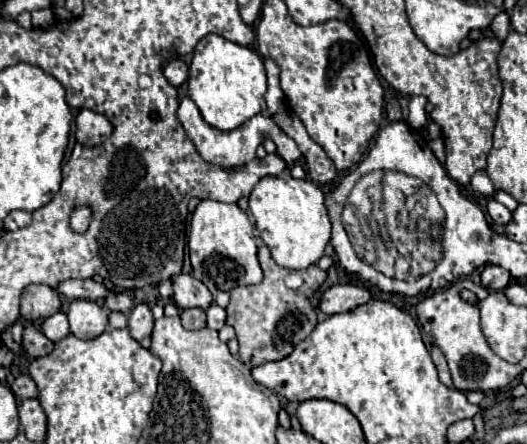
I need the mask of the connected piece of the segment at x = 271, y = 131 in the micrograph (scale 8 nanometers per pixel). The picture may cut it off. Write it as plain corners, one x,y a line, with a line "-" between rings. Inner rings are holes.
185,96
185,98
181,100
181,104
179,104
177,118
179,118
179,122
183,124
187,136
193,140
195,148
199,150
199,154
201,154
207,162
211,162
211,164
217,164
217,166
223,166
223,168
241,166
241,164
245,164
245,162
249,162
249,160
255,158
255,150
257,150
257,146
259,146
265,138
271,138
271,140
277,144
277,154
279,154
289,166
291,166
293,162
301,160
301,152
299,152
295,140
289,138
285,132
281,132
281,130
271,122
271,118
267,118
267,116
263,116
263,114
255,114
253,118
249,118
247,122
243,122
239,128
229,130
229,132
223,132
223,130
213,128
211,124
207,124
207,122
203,120
203,116
201,116
197,104
195,104
189,96

